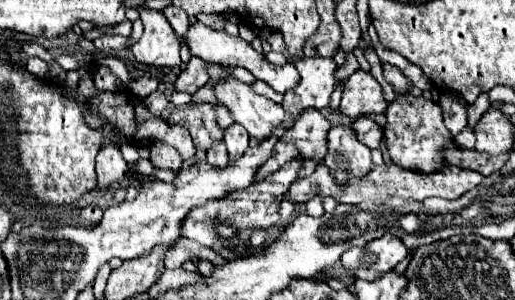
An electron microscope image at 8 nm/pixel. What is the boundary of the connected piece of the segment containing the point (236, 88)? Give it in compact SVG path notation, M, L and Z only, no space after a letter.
M211 65L211 67L209 67L209 75L211 75L211 79L219 81L219 85L217 85L217 89L215 89L219 103L227 105L227 107L233 111L235 123L243 125L253 139L263 141L263 137L271 137L273 129L283 123L283 115L287 115L287 113L283 113L283 107L277 105L277 103L273 103L273 101L267 99L267 97L257 95L249 85L245 85L245 83L237 81L235 77L231 77L229 71L227 71L227 67Z

